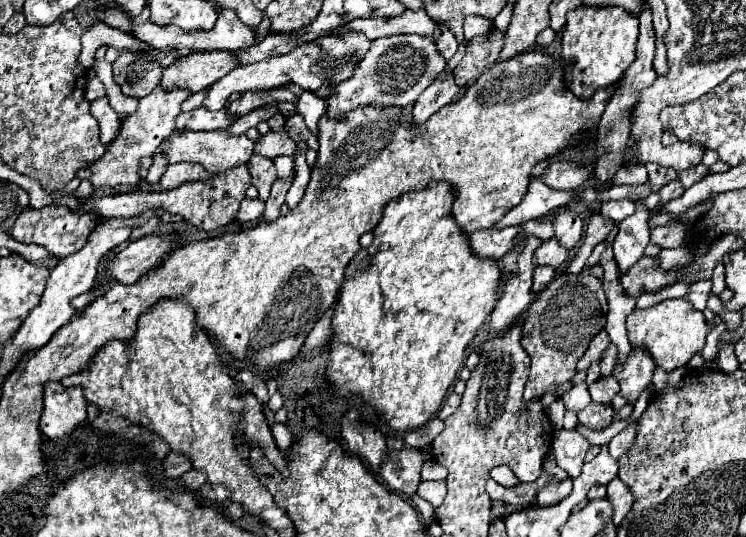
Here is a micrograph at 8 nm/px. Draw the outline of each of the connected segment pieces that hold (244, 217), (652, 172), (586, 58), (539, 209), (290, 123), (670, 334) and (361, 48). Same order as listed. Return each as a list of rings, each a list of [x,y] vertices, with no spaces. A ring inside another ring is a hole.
[[[245,198],[241,202],[241,208],[237,212],[237,220],[241,224],[247,224],[247,222],[255,222],[263,216],[263,210],[265,210],[265,202],[263,200],[251,200],[251,198]]]
[[[647,164],[647,172],[649,172],[649,186],[653,188],[653,192],[659,188],[663,188],[663,184],[671,182],[673,178],[677,178],[677,172],[673,168],[667,166],[659,166],[659,164]]]
[[[579,6],[567,14],[563,32],[565,82],[579,98],[591,98],[601,86],[615,84],[635,60],[635,44],[639,36],[639,20],[625,8],[587,8]]]
[[[533,180],[533,184],[527,190],[527,196],[523,198],[523,202],[515,208],[511,208],[511,212],[507,212],[507,216],[495,224],[497,228],[505,228],[505,226],[515,226],[515,224],[523,224],[531,218],[539,218],[545,216],[547,212],[559,208],[559,206],[567,206],[573,200],[573,192],[569,190],[553,190],[549,188],[543,180]]]
[[[293,114],[289,120],[287,120],[287,132],[289,136],[295,140],[295,142],[305,142],[311,150],[317,150],[319,144],[317,144],[317,136],[313,132],[309,132],[309,128],[305,126],[305,120],[301,114]]]
[[[667,298],[659,304],[645,308],[645,310],[633,310],[627,316],[627,332],[631,346],[647,348],[655,360],[657,366],[665,370],[675,370],[685,366],[695,352],[699,352],[705,346],[705,338],[709,334],[709,324],[703,316],[703,312],[695,310],[691,302],[685,298]]]
[[[349,32],[347,36],[321,36],[315,42],[321,44],[323,56],[325,54],[333,54],[335,58],[357,56],[359,60],[367,54],[367,48],[371,44],[367,38],[359,36],[359,32]]]

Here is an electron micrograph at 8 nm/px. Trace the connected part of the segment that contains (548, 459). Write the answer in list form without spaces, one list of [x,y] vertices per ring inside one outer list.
[[[549,450],[549,452],[547,452],[547,456],[543,458],[543,468],[545,468],[549,474],[559,476],[559,480],[565,480],[565,478],[569,476],[565,470],[561,470],[561,468],[557,466],[557,462],[555,462],[555,458],[553,458],[553,450]]]

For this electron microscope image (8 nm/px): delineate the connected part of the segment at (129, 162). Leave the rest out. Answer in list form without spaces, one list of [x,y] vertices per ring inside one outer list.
[[[157,86],[149,96],[139,100],[139,108],[135,114],[127,116],[121,122],[121,130],[119,136],[115,138],[115,142],[107,148],[105,156],[101,160],[97,160],[89,170],[91,174],[91,182],[95,186],[93,196],[101,196],[107,192],[135,192],[133,184],[139,182],[139,158],[141,156],[151,156],[155,152],[157,146],[161,146],[161,142],[165,138],[171,136],[171,132],[175,132],[175,118],[181,112],[181,104],[187,100],[191,92],[187,92],[185,88],[171,88],[165,90],[163,86]]]

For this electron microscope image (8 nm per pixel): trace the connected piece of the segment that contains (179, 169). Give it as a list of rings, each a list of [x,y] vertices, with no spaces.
[[[171,164],[163,178],[159,180],[163,190],[173,190],[189,180],[211,180],[213,174],[209,174],[205,168],[199,168],[197,164]]]

